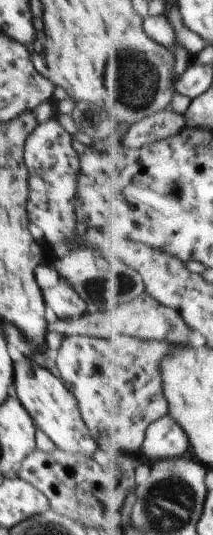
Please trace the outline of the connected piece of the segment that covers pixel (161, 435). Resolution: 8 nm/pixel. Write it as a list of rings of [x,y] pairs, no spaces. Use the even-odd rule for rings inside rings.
[[[168,414],[155,421],[151,428],[148,429],[147,440],[141,452],[141,459],[142,461],[147,461],[147,459],[171,460],[177,457],[184,457],[192,453],[191,445],[192,442],[185,427],[179,421],[176,421],[174,416]]]

